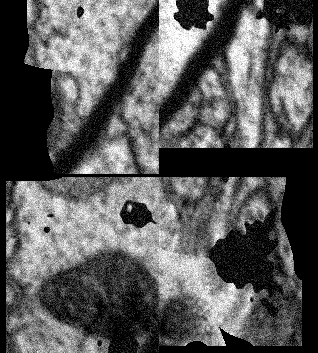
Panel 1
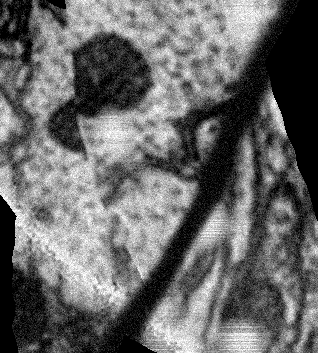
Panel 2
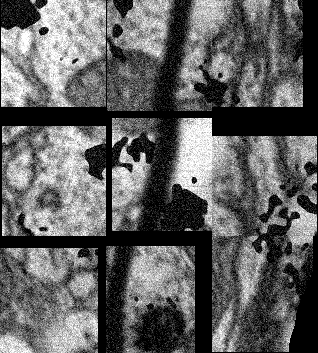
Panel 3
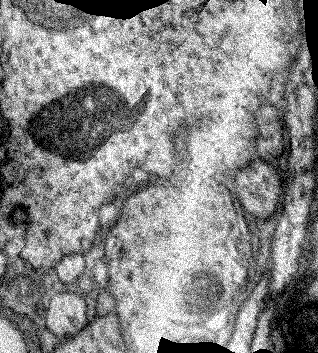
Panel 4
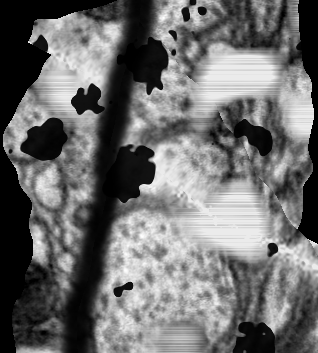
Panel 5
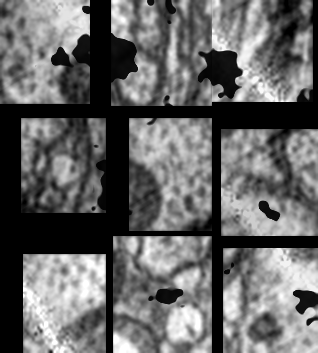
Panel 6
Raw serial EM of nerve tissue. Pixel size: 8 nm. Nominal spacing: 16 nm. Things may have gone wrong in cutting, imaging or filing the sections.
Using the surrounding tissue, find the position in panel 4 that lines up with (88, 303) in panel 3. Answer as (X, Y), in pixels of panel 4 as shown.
(74, 287)

